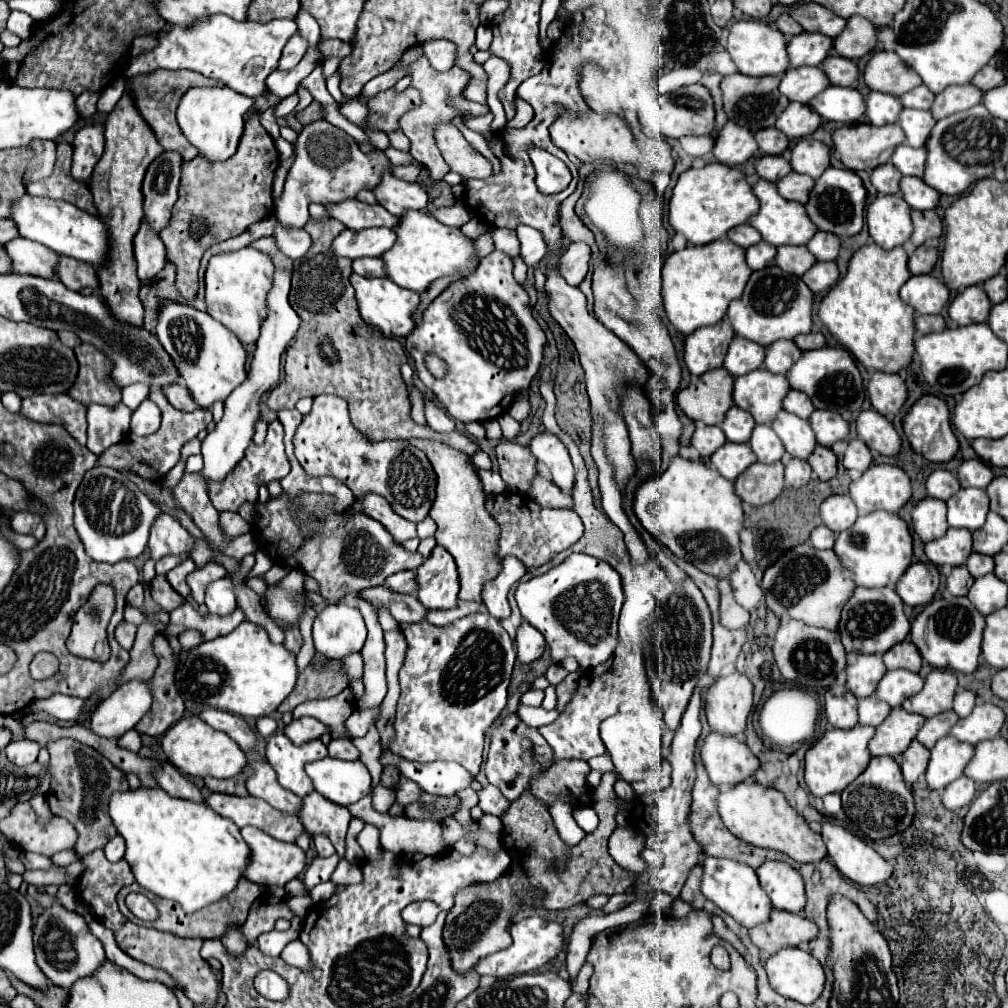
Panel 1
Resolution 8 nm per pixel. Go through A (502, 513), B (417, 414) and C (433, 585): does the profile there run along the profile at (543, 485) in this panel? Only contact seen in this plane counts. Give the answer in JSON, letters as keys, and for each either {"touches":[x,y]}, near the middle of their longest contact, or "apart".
{"A":{"touches":[544,506]},"B":"apart","C":"apart"}

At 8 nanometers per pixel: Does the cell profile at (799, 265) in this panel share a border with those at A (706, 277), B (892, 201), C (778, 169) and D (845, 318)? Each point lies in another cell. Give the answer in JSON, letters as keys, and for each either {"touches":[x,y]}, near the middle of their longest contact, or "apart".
{"A":"apart","B":"apart","C":"apart","D":"apart"}

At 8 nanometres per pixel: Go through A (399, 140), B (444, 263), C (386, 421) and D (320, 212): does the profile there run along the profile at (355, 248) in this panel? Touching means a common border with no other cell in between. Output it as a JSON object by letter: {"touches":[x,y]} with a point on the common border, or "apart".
{"A":"apart","B":{"touches":[393,243]},"C":{"touches":[334,252]},"D":"apart"}

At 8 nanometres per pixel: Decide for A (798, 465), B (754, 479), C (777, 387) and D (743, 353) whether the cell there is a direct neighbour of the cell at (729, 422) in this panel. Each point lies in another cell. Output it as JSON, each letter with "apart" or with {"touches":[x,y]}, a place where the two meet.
{"A":"apart","B":"apart","C":{"touches":[747,412]},"D":"apart"}

